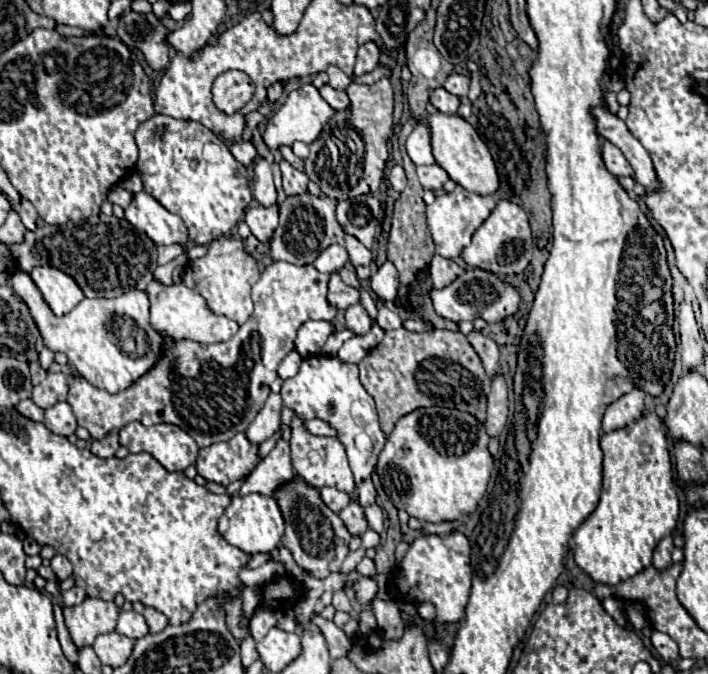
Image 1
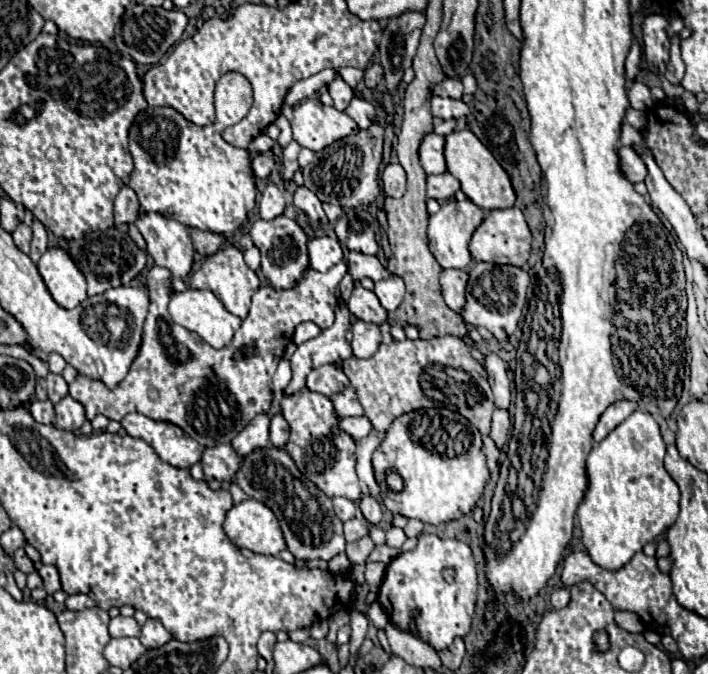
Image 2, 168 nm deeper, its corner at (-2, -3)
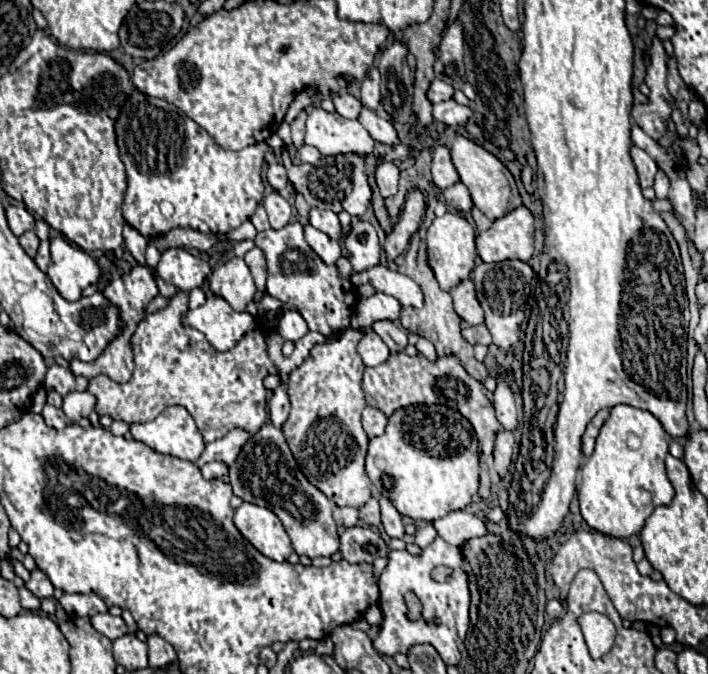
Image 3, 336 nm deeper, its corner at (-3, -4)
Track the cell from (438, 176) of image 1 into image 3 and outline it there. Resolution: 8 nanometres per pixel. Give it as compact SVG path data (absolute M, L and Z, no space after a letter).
M457 182L457 184L453 184L451 188L443 190L443 196L445 196L445 202L447 202L447 206L455 208L457 212L469 214L469 212L471 212L471 208L473 208L471 194L469 194L467 186L465 186L465 184L461 184L461 182Z

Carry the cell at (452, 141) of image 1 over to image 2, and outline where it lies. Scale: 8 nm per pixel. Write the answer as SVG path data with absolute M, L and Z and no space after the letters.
M470 129L452 131L450 135L446 135L444 157L446 157L448 173L452 173L460 181L462 191L478 207L482 207L484 211L490 211L490 209L504 209L504 207L514 205L516 195L514 195L514 189L510 185L506 171L500 167L500 163L492 157L492 153L482 145L482 141Z

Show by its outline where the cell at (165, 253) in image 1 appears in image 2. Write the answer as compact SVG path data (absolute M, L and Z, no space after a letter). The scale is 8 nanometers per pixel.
M342 261L326 273L314 269L304 271L302 279L290 289L274 289L272 285L260 287L252 297L248 317L242 321L242 327L232 341L222 349L214 349L170 319L170 271L154 265L146 279L150 291L150 313L144 323L140 353L126 379L110 391L100 381L76 375L70 383L70 397L84 405L88 421L98 413L114 421L122 421L126 413L142 413L154 421L178 425L202 447L230 443L258 413L270 409L270 381L278 361L292 341L296 325L312 321L326 329L334 323L334 311L338 307L336 289L344 273L346 263Z

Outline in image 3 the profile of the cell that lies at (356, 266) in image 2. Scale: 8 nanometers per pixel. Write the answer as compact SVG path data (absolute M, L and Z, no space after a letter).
M375 266L367 272L353 273L350 280L355 286L371 284L377 292L397 298L401 306L421 308L421 304L423 304L421 288L409 276L393 272L387 266Z

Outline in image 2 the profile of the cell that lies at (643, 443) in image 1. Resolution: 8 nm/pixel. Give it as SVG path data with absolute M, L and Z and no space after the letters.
M634 411L586 459L588 491L578 509L582 543L590 559L608 571L620 571L646 543L658 539L678 517L680 489L664 467L666 445L656 419Z

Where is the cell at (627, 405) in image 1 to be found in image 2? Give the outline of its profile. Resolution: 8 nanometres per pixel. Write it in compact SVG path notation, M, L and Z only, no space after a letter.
M626 399L612 403L612 405L602 413L602 417L600 417L600 421L598 421L596 429L594 429L594 437L592 437L594 443L600 443L610 431L614 431L614 429L616 429L624 419L628 419L636 409L638 409L638 403L632 403L632 401L626 401Z

